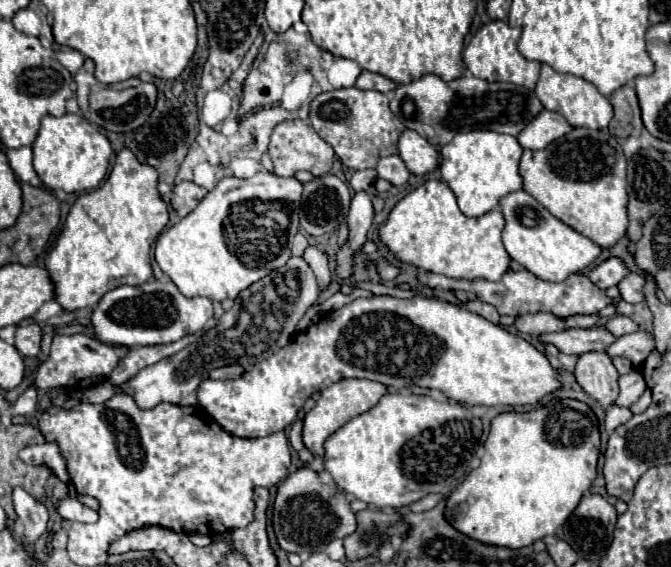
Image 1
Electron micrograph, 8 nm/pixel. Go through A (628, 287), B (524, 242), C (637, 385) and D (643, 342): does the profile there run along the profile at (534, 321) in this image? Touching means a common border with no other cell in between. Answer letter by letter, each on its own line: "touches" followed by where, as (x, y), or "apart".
A: apart
B: apart
C: apart
D: apart

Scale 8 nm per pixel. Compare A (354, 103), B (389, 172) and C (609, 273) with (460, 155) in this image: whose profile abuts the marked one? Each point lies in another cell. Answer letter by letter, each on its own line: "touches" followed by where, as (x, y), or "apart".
A: apart
B: apart
C: apart

